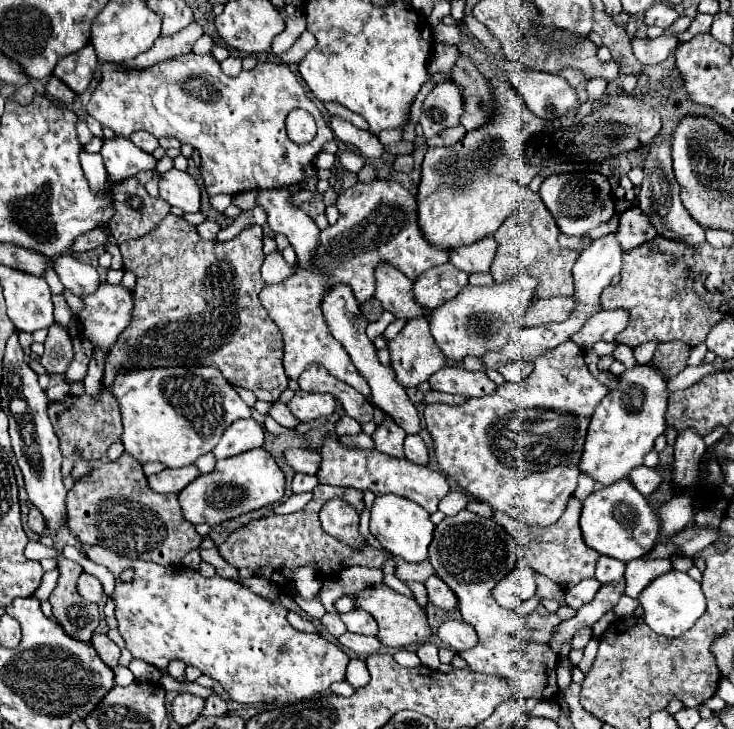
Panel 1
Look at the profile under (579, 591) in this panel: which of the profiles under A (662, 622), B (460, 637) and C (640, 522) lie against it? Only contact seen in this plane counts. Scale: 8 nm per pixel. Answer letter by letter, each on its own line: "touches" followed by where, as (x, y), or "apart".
A: apart
B: apart
C: apart

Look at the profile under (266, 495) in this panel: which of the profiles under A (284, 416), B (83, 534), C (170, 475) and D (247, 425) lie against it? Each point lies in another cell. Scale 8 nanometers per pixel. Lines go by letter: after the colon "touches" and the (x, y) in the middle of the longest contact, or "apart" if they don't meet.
A: apart
B: touches (182, 512)
C: touches (188, 483)
D: touches (238, 454)

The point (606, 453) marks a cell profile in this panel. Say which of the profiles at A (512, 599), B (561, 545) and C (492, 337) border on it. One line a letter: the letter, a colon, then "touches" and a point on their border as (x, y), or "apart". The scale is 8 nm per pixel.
A: apart
B: apart
C: apart

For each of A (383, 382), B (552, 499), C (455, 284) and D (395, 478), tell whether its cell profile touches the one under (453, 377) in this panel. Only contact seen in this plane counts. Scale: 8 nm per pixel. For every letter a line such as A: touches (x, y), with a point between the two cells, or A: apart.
A: apart
B: touches (483, 396)
C: apart
D: apart

